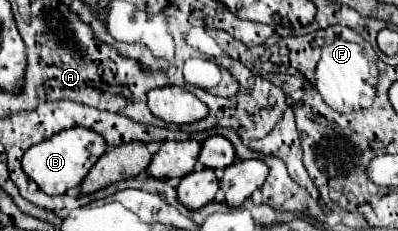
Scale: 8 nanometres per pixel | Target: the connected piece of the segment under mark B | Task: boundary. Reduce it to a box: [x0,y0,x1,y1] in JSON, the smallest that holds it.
[23,127,107,195]

